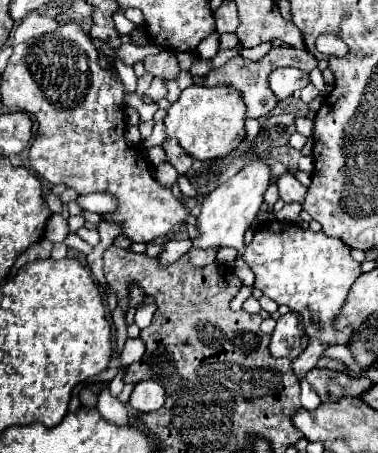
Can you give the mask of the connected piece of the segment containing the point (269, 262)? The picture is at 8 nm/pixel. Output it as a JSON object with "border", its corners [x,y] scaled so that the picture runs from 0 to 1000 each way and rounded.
{"border":[[[714,488],[677,506],[667,536],[651,541],[640,558],[640,572],[677,607],[672,634],[730,669],[757,669],[772,687],[799,691],[804,700],[804,731],[820,744],[820,757],[815,770],[767,801],[767,815],[788,837],[804,837],[804,828],[836,810],[862,762],[921,757],[921,740],[931,740],[931,731],[889,731],[878,722],[878,700],[889,700],[889,687],[910,673],[931,625],[958,607],[952,581],[926,567],[921,541],[857,519],[852,510],[831,514],[762,488]]]}

